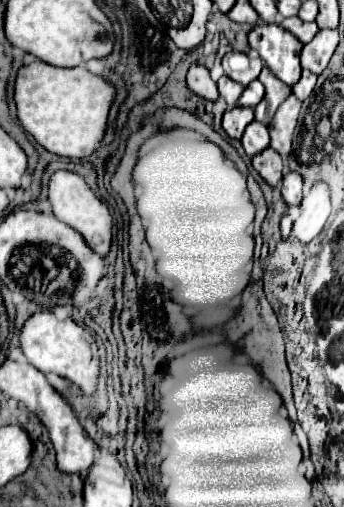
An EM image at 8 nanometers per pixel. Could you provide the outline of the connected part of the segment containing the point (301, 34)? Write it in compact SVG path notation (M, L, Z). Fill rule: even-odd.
M288 17L288 19L284 19L284 21L282 21L282 27L284 27L286 31L290 31L290 33L292 33L296 39L300 39L302 43L310 43L312 37L318 33L316 23L304 23L304 21L300 21L298 17Z

